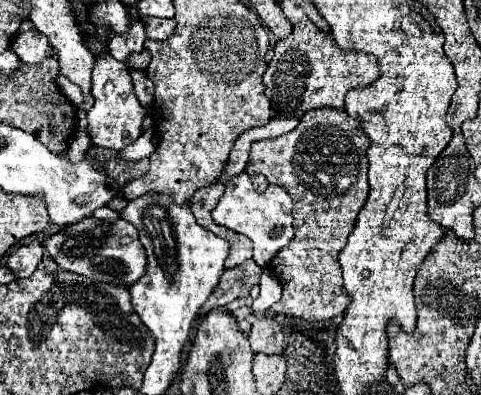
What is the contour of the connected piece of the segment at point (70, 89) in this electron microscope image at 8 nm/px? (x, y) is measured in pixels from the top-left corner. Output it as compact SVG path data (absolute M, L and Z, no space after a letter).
M59 76L59 78L57 78L57 84L59 84L61 92L75 104L75 108L79 108L79 106L83 104L83 94L81 94L79 86L75 86L75 84L73 84L71 80L67 80L65 76Z

